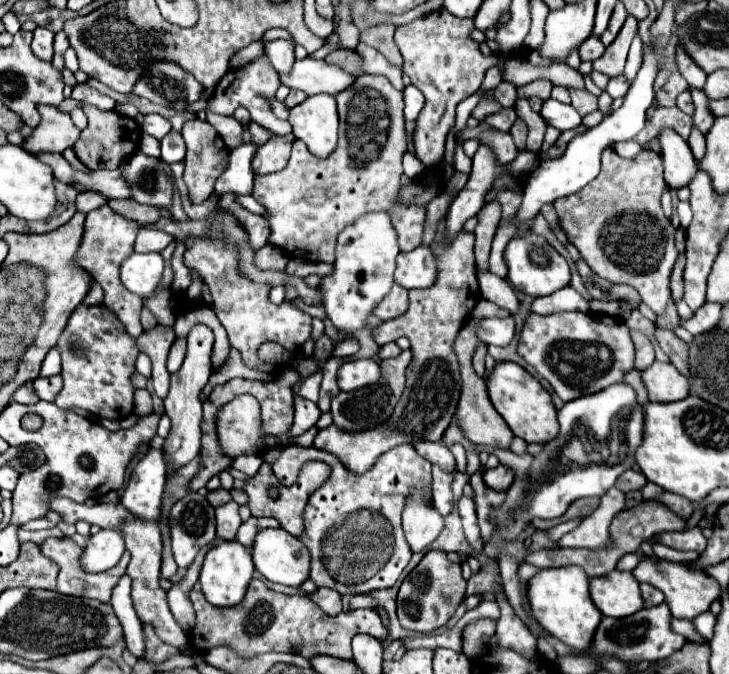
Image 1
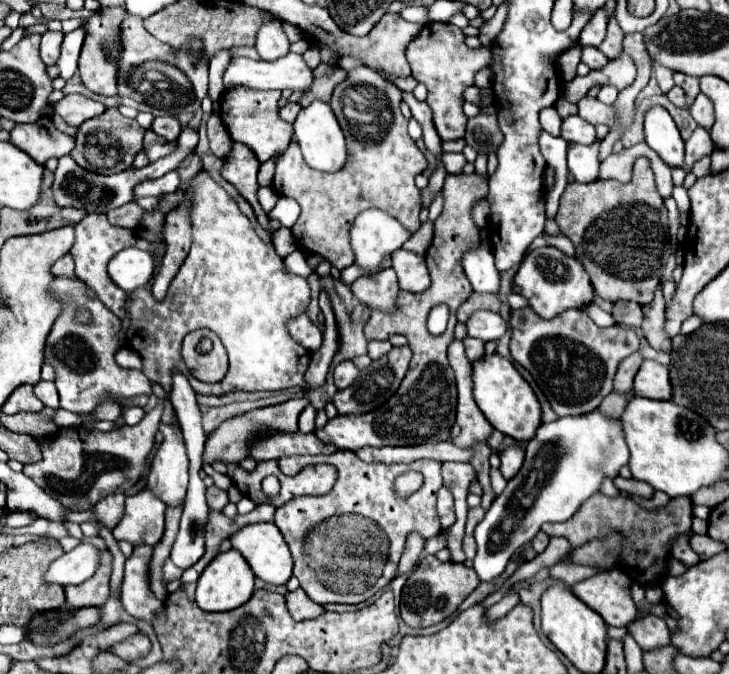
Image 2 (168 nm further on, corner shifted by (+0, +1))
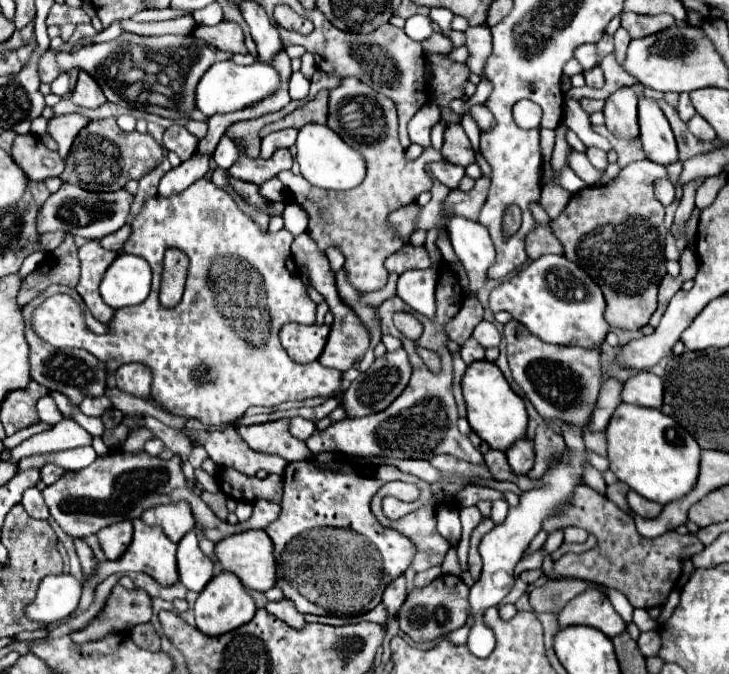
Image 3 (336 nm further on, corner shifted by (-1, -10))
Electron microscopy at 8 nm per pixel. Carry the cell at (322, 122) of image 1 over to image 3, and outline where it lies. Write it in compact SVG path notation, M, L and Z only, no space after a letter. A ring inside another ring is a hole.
M308 123L298 131L298 163L300 173L304 179L308 179L312 185L320 189L332 189L332 191L346 191L356 187L364 175L366 175L366 163L364 157L358 151L352 151L332 129L318 123Z

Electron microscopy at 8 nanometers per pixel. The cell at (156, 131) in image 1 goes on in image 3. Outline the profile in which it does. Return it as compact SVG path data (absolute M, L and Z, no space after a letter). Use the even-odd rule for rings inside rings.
M172 125L164 133L164 147L168 151L174 151L182 161L188 161L196 155L196 143L198 139L188 133L182 125Z

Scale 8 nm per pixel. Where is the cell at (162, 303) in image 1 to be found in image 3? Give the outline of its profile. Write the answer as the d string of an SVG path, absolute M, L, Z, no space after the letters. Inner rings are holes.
M168 249L164 257L162 287L160 287L160 303L164 307L174 307L180 303L186 281L186 269L188 269L188 257L178 249Z

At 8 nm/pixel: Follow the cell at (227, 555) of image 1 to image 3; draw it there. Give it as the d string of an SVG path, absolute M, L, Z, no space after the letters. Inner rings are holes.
M220 573L212 579L212 583L208 583L204 587L204 591L200 593L200 597L194 605L194 611L196 611L196 627L208 637L218 637L218 635L224 635L228 631L248 623L256 613L256 603L246 593L244 585L238 581L236 575Z

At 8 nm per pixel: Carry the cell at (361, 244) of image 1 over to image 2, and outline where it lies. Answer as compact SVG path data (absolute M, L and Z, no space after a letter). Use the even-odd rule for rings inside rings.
M379 208L363 210L351 226L351 250L355 252L355 264L369 272L367 278L373 278L381 272L383 260L399 250L411 232L407 232L393 216Z

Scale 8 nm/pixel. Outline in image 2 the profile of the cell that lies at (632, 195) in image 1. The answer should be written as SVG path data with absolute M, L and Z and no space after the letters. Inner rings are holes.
M647 158L635 160L633 178L627 184L617 180L601 180L601 178L591 184L567 184L561 196L555 222L559 224L561 232L573 242L579 262L585 266L587 274L591 276L591 284L595 292L603 300L609 300L609 302L633 300L637 304L649 304L653 300L653 294L661 282L661 268L665 268L667 264L673 242L669 238L667 208L655 188L653 170ZM631 238L645 238L643 240L645 246L631 246Z

